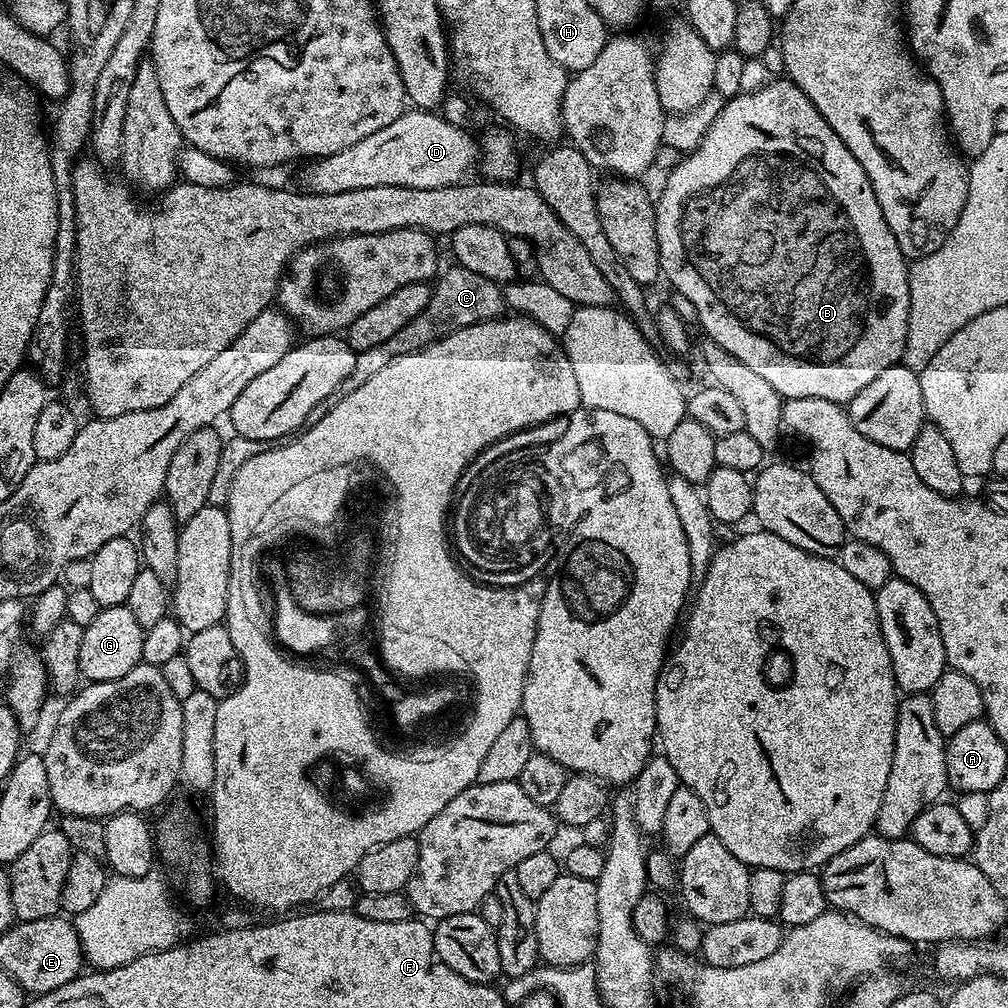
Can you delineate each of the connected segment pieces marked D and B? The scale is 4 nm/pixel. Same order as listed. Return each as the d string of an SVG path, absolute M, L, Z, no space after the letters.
M406 110L390 126L374 130L362 142L338 150L338 154L311 161L304 172L303 187L318 194L338 194L370 186L406 186L434 190L451 184L463 184L472 167L478 164L478 140L471 131L451 125L432 110Z
M787 78L776 80L773 84L762 85L760 92L748 91L741 91L739 96L725 99L724 108L718 114L718 118L714 118L710 130L706 130L706 134L699 146L692 152L687 153L683 158L677 159L680 161L673 166L672 173L664 180L664 189L660 192L660 200L658 196L658 199L655 201L656 237L658 238L660 270L663 279L665 281L668 279L673 284L671 287L674 291L680 295L685 295L694 304L699 327L704 327L703 335L709 340L718 342L718 346L722 346L722 350L730 350L730 354L734 354L734 358L746 362L746 366L751 366L761 378L766 378L766 382L770 382L770 386L774 386L774 390L778 390L778 394L782 398L826 396L830 402L844 406L847 405L849 400L854 398L854 394L858 394L858 390L863 390L865 386L870 386L870 382L874 382L874 378L878 378L878 374L882 374L882 370L901 363L903 347L906 346L908 315L910 314L910 294L908 293L908 271L910 264L902 254L902 250L898 246L894 234L890 234L890 226L886 226L886 218L882 214L882 206L878 206L878 198L874 198L874 190L870 186L870 178L866 178L866 170L862 170L862 166L858 166L858 158L854 158L854 154L850 154L850 150L842 142L842 138L838 138L838 134L834 134L834 130L826 122L826 118L822 118L820 111L812 105L808 95L797 84L793 84Z

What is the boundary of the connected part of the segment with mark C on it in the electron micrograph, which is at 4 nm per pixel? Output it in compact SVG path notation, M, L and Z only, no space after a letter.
M459 266L451 267L445 272L443 269L439 273L432 289L430 302L426 302L426 310L422 310L422 314L418 314L418 318L414 318L414 322L406 322L406 326L402 326L402 330L398 330L398 334L392 335L386 342L382 342L370 350L357 352L354 370L350 374L350 378L345 378L338 386L338 390L334 390L334 394L322 398L322 402L318 402L318 406L314 406L314 410L310 410L310 414L306 414L307 426L318 426L318 422L322 422L322 418L326 418L326 414L330 414L330 410L334 410L334 406L338 406L338 402L342 402L342 398L346 398L346 394L358 390L358 386L362 386L362 382L374 378L374 374L378 374L378 370L382 370L382 366L390 366L390 362L394 362L394 358L402 358L406 354L422 350L433 344L434 341L456 332L459 328L465 328L483 320L494 320L505 315L506 307L501 285L490 278L482 278L482 274L474 274L474 270L466 270Z

